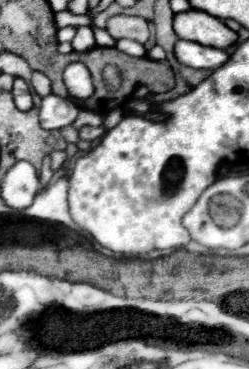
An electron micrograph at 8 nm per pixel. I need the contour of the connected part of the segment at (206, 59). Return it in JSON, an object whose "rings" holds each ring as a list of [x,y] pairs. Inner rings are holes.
{"rings":[[[178,40],[174,46],[174,54],[180,64],[190,68],[204,68],[204,70],[214,70],[228,60],[228,54],[224,50],[208,48],[188,40]]]}

